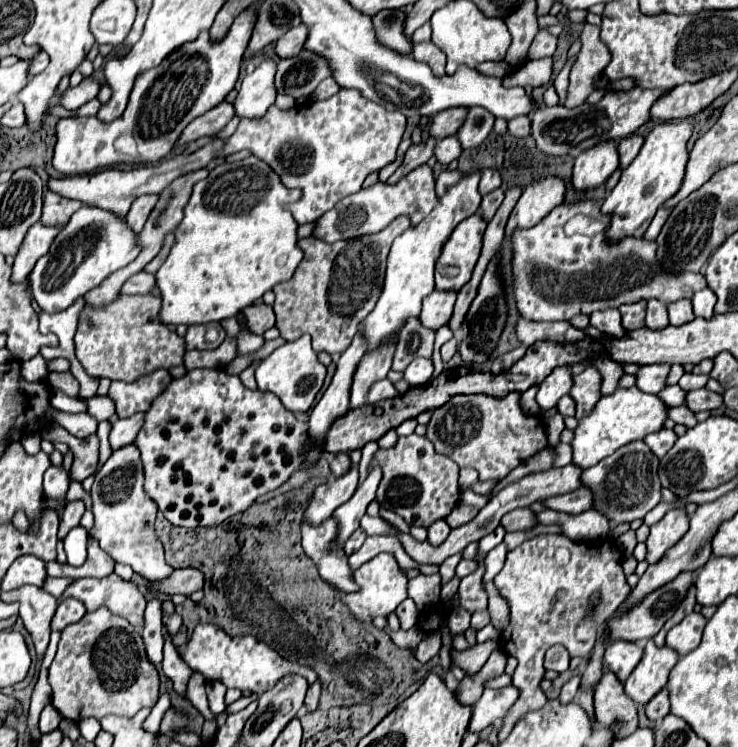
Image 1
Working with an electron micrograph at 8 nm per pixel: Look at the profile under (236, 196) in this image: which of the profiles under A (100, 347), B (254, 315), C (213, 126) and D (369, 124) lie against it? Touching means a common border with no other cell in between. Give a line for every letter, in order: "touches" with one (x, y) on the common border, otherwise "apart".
A: touches (158, 312)
B: touches (251, 304)
C: apart
D: touches (283, 184)

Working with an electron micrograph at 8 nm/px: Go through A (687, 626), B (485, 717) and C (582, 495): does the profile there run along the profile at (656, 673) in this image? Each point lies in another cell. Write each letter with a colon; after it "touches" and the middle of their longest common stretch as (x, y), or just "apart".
A: touches (673, 648)
B: apart
C: apart

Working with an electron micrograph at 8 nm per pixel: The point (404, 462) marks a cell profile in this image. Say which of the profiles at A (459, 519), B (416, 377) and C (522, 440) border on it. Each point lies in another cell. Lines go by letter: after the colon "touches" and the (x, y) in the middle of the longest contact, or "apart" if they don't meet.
A: touches (451, 510)
B: apart
C: touches (440, 452)

